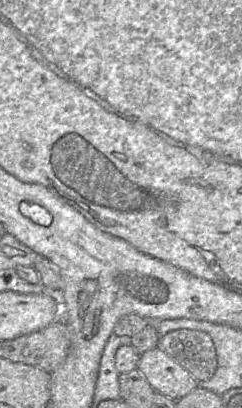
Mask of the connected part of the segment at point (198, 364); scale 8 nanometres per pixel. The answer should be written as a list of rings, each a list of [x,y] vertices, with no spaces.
[[[175,330],[162,336],[158,347],[184,367],[197,382],[209,380],[216,372],[216,348],[205,332]]]

